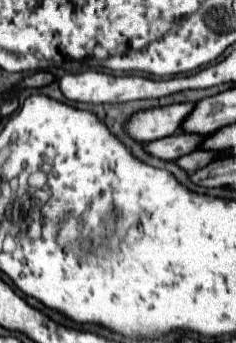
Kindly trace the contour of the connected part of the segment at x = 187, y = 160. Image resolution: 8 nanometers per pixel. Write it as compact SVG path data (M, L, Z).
M192 151L192 153L188 153L188 155L182 155L178 161L176 161L176 165L180 167L180 169L184 169L186 173L194 173L194 171L198 171L200 167L204 167L208 161L212 161L212 157L216 157L218 153L208 153L208 151Z

